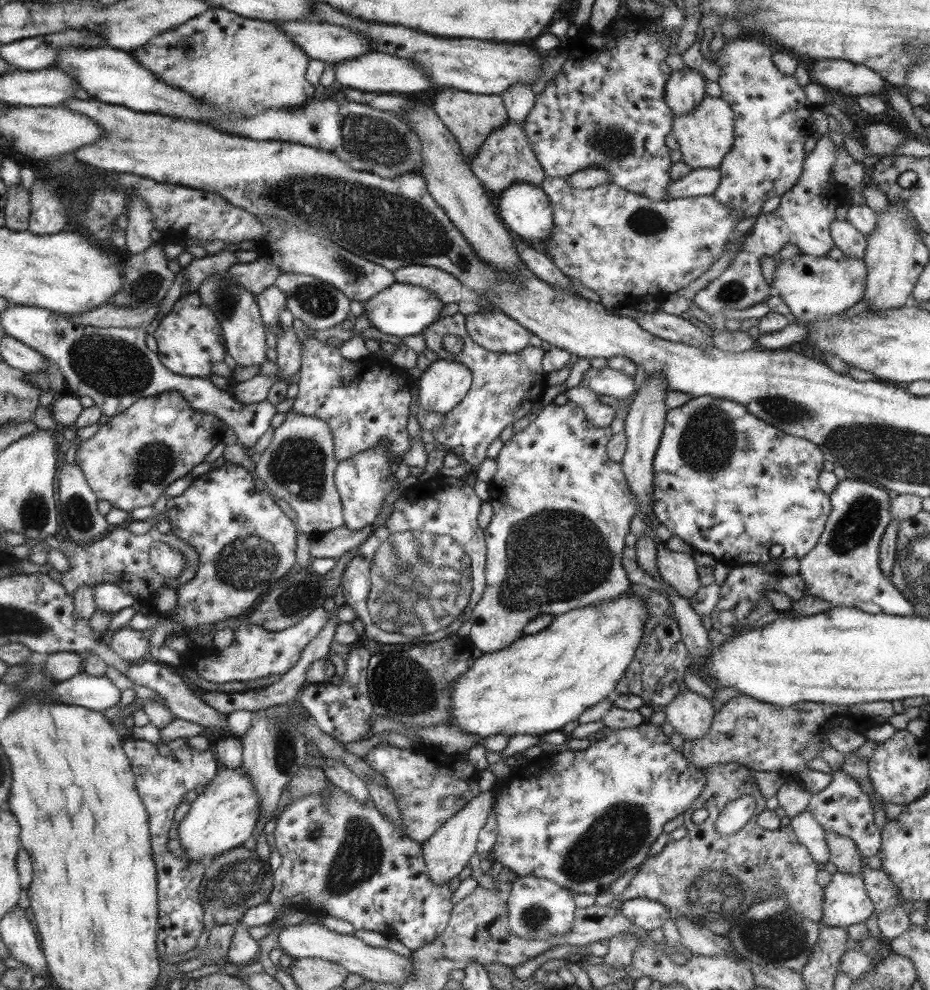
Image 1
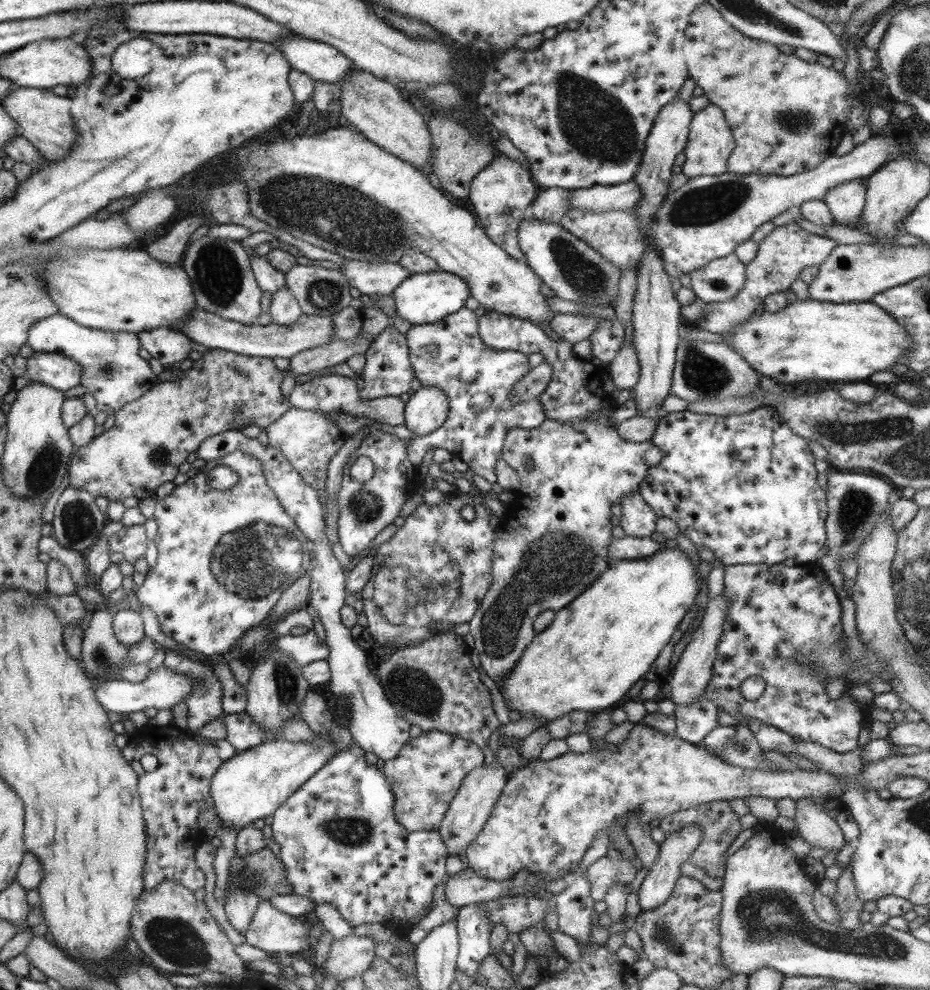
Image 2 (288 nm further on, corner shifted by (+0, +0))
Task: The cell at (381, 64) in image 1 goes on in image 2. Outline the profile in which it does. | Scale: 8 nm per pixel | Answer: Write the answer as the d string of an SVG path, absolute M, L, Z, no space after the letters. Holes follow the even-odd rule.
M291 36L273 46L283 52L287 64L291 64L295 72L307 74L315 82L339 84L351 74L351 70L355 70L355 64L351 64L343 52L337 52L333 46L323 42Z

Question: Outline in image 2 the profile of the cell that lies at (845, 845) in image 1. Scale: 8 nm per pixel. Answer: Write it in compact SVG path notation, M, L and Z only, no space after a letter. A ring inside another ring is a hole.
M809 800L795 802L795 832L809 842L811 848L839 850L845 846L843 832L823 804L813 804Z

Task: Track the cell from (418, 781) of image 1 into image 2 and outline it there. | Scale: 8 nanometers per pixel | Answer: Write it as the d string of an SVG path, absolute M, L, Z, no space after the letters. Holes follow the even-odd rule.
M429 730L411 738L397 758L379 766L395 792L397 822L403 824L407 832L437 832L465 774L483 764L481 752L483 750L475 742L439 730Z

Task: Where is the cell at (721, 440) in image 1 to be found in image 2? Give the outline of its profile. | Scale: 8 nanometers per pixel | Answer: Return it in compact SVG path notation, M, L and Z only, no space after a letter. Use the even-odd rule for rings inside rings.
M757 408L749 414L731 414L727 418L717 416L701 416L693 412L679 412L679 414L663 414L659 420L659 428L655 428L651 444L661 452L661 460L657 466L647 470L647 476L639 484L639 494L643 496L645 504L651 506L657 518L671 518L677 524L679 534L683 534L687 540L693 542L695 548L707 548L713 552L715 560L721 566L749 566L749 564L767 564L775 566L781 564L785 558L795 558L795 564L815 564L817 552L825 546L827 534L825 534L825 520L827 520L827 494L817 486L817 470L815 470L815 458L809 450L809 442L795 436L783 422L779 422L777 414L773 414L769 408Z

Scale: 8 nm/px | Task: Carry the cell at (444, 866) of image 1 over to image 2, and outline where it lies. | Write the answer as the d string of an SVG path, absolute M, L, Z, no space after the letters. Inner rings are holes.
M481 764L465 774L461 786L457 788L455 798L449 804L445 818L441 820L441 828L437 830L441 834L441 840L443 840L449 856L457 856L459 852L463 852L463 848L467 848L469 842L473 842L479 836L479 830L483 830L483 824L487 822L491 810L495 808L507 780L509 780L509 774L505 768L489 766L489 764L485 764L485 766Z

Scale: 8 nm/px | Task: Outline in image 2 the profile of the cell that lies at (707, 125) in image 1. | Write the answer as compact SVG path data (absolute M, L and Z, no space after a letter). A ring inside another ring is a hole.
M707 106L703 110L699 110L697 114L693 114L691 124L689 124L689 138L685 144L685 150L681 152L683 158L683 174L691 180L697 176L721 176L727 172L727 162L729 156L735 148L735 140L731 134L731 128L727 126L725 120L725 112L719 110L717 106Z

